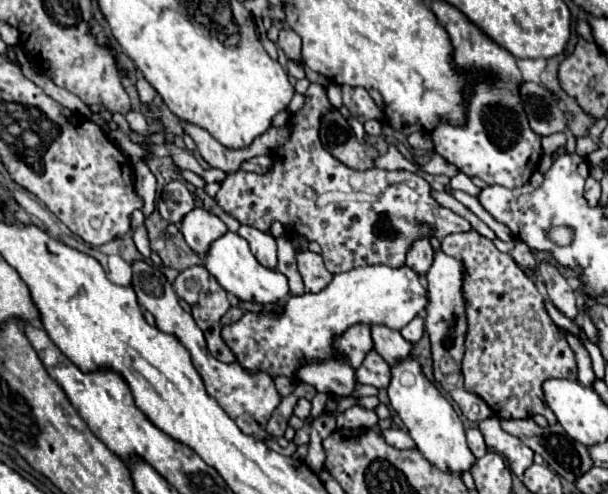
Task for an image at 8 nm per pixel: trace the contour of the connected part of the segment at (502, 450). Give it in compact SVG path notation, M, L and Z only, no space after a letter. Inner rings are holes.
M490 416L480 422L480 432L484 436L484 442L488 448L496 450L500 456L506 458L510 470L522 478L524 470L534 464L534 452L516 436L508 434L496 416Z

